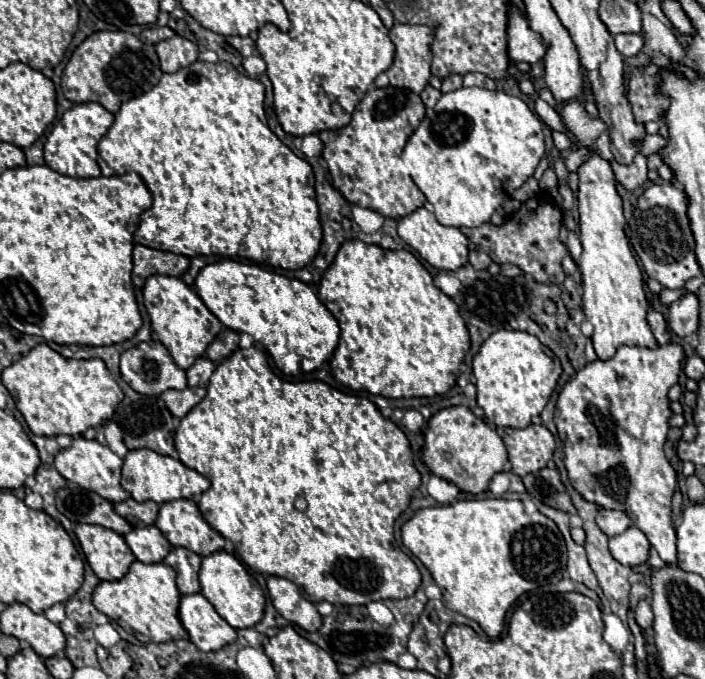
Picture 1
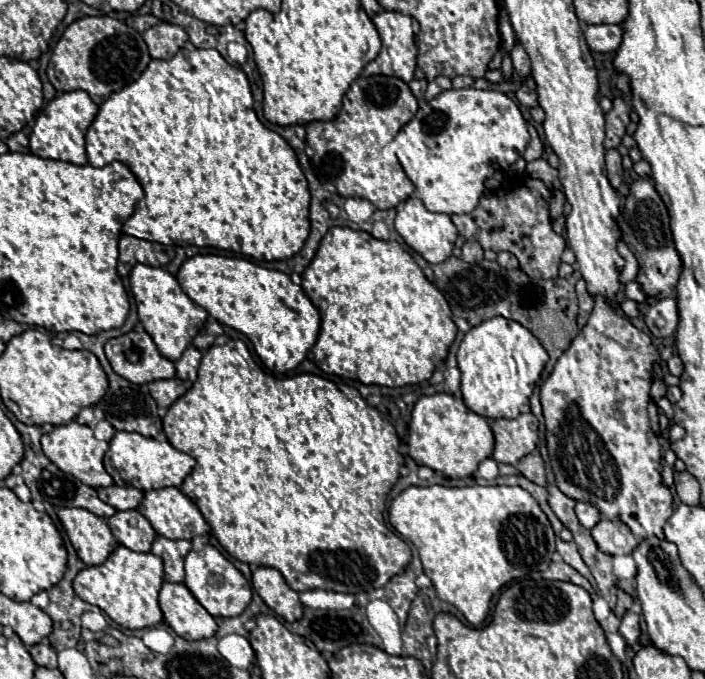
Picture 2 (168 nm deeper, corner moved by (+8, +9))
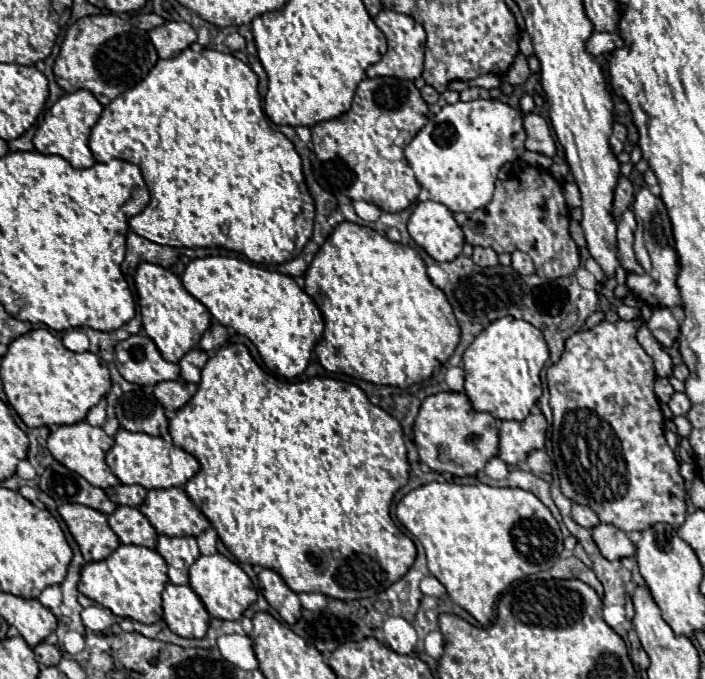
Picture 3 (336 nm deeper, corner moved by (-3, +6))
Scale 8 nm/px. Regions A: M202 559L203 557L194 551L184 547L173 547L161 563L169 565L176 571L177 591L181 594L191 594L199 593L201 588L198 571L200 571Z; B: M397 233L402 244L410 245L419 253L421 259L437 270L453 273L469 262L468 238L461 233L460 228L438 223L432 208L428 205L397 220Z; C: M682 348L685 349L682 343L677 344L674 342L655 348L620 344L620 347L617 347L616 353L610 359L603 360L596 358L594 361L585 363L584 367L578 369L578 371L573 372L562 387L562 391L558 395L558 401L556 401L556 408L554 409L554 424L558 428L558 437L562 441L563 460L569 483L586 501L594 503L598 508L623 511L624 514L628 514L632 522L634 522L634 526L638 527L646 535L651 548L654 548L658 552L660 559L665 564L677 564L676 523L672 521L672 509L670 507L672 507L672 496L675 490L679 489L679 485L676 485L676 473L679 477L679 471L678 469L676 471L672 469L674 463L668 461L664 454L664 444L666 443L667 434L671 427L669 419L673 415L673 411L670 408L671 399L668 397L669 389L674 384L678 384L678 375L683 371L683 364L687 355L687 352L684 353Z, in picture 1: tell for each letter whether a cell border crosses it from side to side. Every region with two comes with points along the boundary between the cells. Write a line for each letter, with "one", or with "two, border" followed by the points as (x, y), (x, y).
A: one
B: one
C: one

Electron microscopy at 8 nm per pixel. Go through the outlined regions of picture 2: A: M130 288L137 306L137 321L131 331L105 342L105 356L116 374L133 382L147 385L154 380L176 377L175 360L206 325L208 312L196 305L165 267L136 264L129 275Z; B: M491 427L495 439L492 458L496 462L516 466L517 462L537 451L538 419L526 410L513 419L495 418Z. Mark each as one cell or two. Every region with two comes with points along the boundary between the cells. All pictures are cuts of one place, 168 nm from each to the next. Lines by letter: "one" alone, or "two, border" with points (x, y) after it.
A: two, border (136, 321), (143, 327), (157, 349), (173, 362)
B: one

